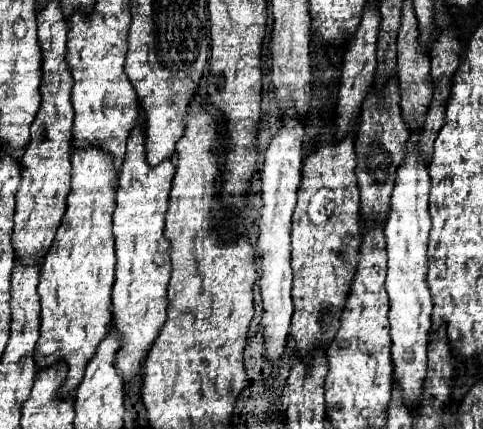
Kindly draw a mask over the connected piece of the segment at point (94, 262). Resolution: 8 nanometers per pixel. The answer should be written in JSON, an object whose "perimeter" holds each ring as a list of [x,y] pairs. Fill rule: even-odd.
{"perimeter":[[[98,147],[74,149],[72,151],[72,187],[66,199],[66,213],[62,225],[56,231],[52,247],[44,257],[40,271],[40,305],[42,305],[42,327],[40,343],[56,339],[60,349],[48,357],[34,355],[36,367],[46,369],[52,363],[66,363],[68,375],[58,391],[58,397],[74,395],[74,389],[84,377],[88,361],[94,357],[100,341],[108,333],[112,319],[110,313],[110,291],[114,285],[114,237],[112,237],[112,213],[114,213],[114,161],[108,153]]]}

